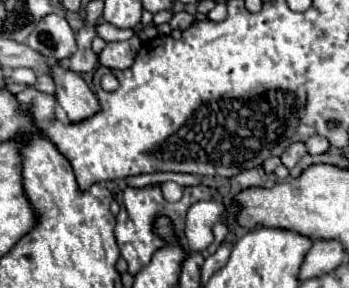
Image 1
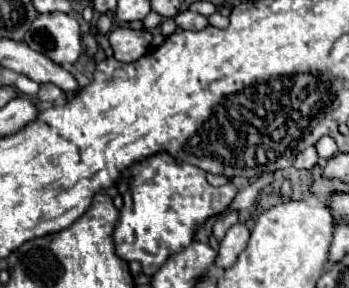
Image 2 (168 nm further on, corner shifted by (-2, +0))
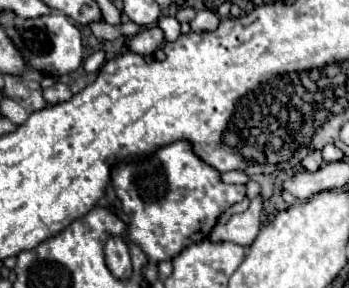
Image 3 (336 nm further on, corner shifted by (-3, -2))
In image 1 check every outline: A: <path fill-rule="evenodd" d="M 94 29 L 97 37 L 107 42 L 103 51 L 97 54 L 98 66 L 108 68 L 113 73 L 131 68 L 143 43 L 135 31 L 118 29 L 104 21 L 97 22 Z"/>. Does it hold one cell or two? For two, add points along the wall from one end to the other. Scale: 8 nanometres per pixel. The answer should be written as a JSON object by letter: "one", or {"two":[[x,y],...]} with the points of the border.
{"A":{"two":[[135,34],[127,40],[110,41],[107,43]]}}

